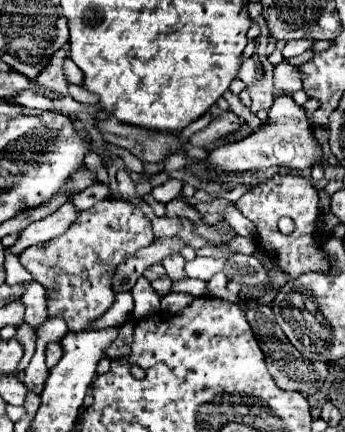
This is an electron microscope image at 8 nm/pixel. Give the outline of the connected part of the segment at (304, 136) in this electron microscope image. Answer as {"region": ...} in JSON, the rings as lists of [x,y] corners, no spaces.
{"region":[[[282,93],[274,99],[274,105],[270,109],[268,121],[250,137],[238,141],[238,143],[224,143],[210,151],[206,163],[214,169],[226,169],[228,173],[242,173],[242,171],[258,171],[268,167],[282,167],[282,169],[308,169],[314,165],[322,165],[322,145],[314,137],[314,127],[310,125],[306,111],[302,105],[298,105],[292,95]]]}

